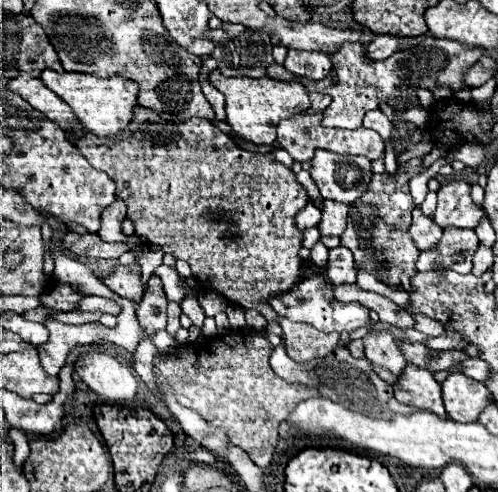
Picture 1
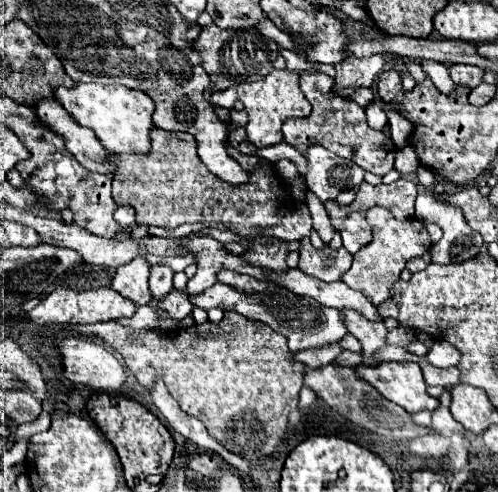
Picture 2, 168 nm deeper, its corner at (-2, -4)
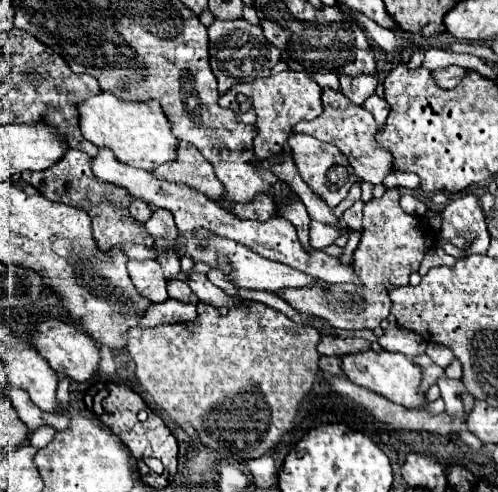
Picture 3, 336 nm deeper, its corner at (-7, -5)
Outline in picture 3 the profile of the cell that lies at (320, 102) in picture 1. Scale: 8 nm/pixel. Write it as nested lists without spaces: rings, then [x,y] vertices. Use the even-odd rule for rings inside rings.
[[[360,74],[356,78],[340,76],[342,92],[356,104],[362,104],[368,96],[372,96],[376,86],[378,86],[378,78],[376,76],[368,76],[368,74]]]

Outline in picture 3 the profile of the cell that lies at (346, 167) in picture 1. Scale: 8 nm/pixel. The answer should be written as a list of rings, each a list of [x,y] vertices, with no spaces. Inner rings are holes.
[[[292,134],[288,138],[288,144],[292,148],[292,154],[294,154],[294,162],[300,170],[300,176],[304,178],[304,182],[322,198],[326,200],[330,206],[336,206],[340,204],[348,190],[352,188],[352,184],[358,182],[348,158],[332,144],[326,144],[322,140],[316,140],[314,136],[308,136],[308,134]]]

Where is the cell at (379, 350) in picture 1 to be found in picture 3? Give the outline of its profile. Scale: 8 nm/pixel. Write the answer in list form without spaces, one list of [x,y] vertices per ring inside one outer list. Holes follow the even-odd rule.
[[[388,188],[386,194],[382,198],[372,198],[370,202],[364,204],[364,232],[360,238],[360,244],[354,252],[354,270],[360,278],[360,284],[330,284],[330,290],[322,290],[320,286],[312,286],[312,288],[298,288],[298,290],[282,290],[278,296],[282,296],[292,308],[296,310],[304,310],[306,314],[314,314],[320,316],[324,320],[328,320],[334,328],[342,328],[342,330],[376,330],[384,318],[388,318],[390,314],[390,298],[384,281],[388,280],[395,286],[406,286],[409,284],[409,276],[418,270],[424,254],[428,252],[428,248],[434,246],[434,236],[432,236],[432,226],[428,222],[424,222],[424,218],[418,216],[410,216],[406,214],[400,206],[398,206],[398,198],[400,198],[400,190],[398,188]]]

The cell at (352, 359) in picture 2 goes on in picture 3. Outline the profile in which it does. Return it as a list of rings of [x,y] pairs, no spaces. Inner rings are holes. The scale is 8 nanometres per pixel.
[[[322,356],[320,368],[328,374],[342,374],[342,358],[340,356]]]

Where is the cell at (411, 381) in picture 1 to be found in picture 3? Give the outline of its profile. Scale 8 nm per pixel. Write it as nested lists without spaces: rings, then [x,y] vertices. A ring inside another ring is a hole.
[[[360,352],[360,354],[348,354],[348,356],[342,356],[342,370],[344,374],[354,382],[354,384],[360,384],[400,406],[406,406],[406,408],[422,408],[428,404],[422,388],[420,388],[420,382],[422,382],[422,370],[412,362],[408,360],[404,354],[394,354],[394,352]]]

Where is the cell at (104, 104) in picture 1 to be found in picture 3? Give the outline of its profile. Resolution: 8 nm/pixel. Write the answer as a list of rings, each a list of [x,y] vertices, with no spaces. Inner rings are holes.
[[[106,90],[78,102],[80,114],[80,132],[86,140],[96,146],[106,146],[114,152],[114,156],[134,168],[154,170],[156,166],[170,162],[176,158],[176,144],[178,140],[170,132],[168,118],[164,116],[160,102],[128,102],[116,98],[116,94],[108,94]]]

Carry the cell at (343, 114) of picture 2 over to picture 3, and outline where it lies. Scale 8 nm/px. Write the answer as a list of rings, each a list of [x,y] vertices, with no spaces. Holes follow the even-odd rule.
[[[324,88],[322,90],[322,102],[324,102],[324,112],[314,118],[314,120],[302,120],[294,126],[294,132],[298,134],[310,134],[322,142],[330,142],[334,146],[340,148],[342,154],[346,154],[346,158],[350,160],[356,176],[364,182],[372,182],[372,184],[380,184],[384,182],[384,178],[394,172],[394,158],[390,156],[390,150],[380,148],[380,144],[376,142],[376,132],[378,126],[372,118],[372,114],[368,110],[364,110],[364,106],[356,106],[354,102],[348,102],[348,98],[344,98],[344,94],[340,90],[332,90],[332,88]]]

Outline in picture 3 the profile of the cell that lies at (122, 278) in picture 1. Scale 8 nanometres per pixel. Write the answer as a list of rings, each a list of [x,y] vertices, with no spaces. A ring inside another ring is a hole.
[[[130,260],[128,274],[136,290],[150,302],[164,302],[168,298],[166,280],[162,276],[158,260],[144,260],[144,262]]]

